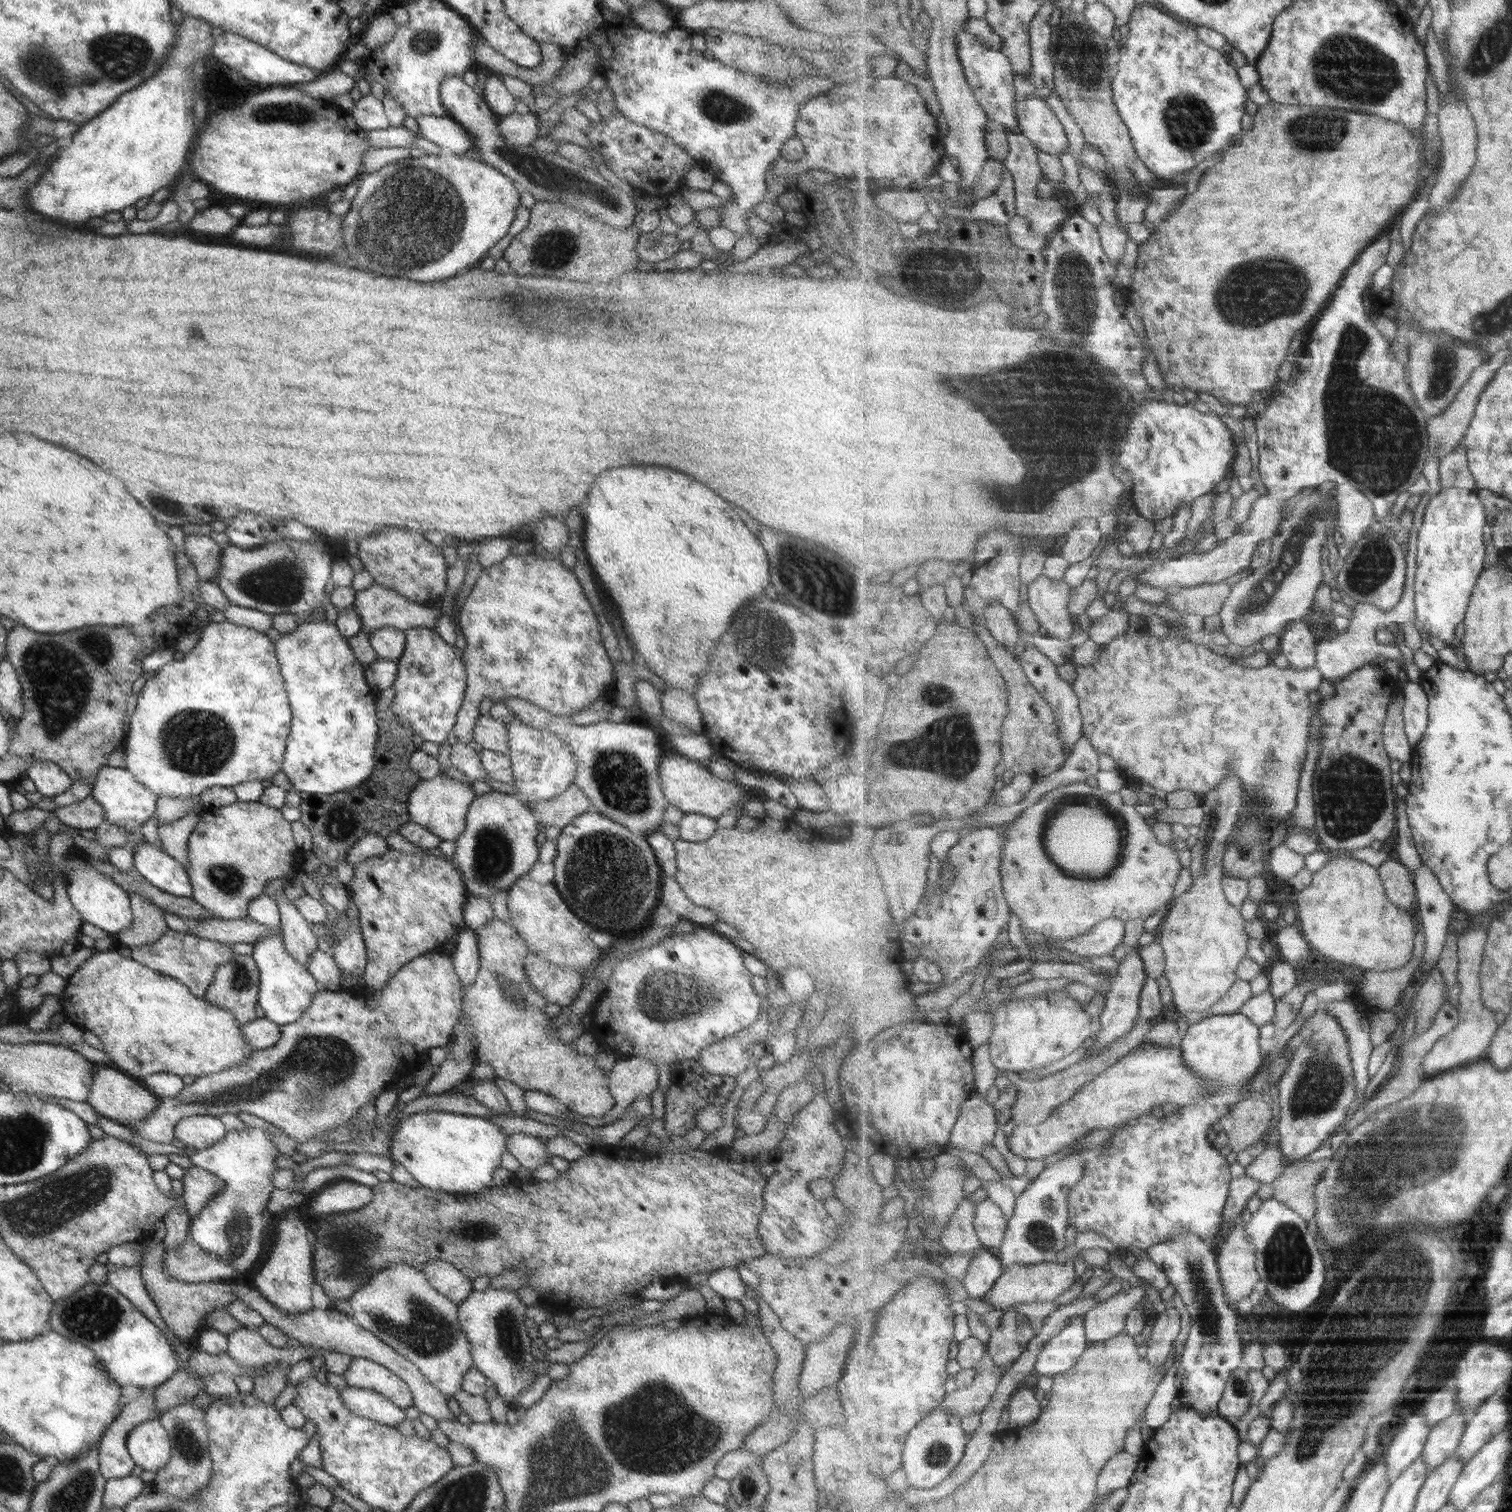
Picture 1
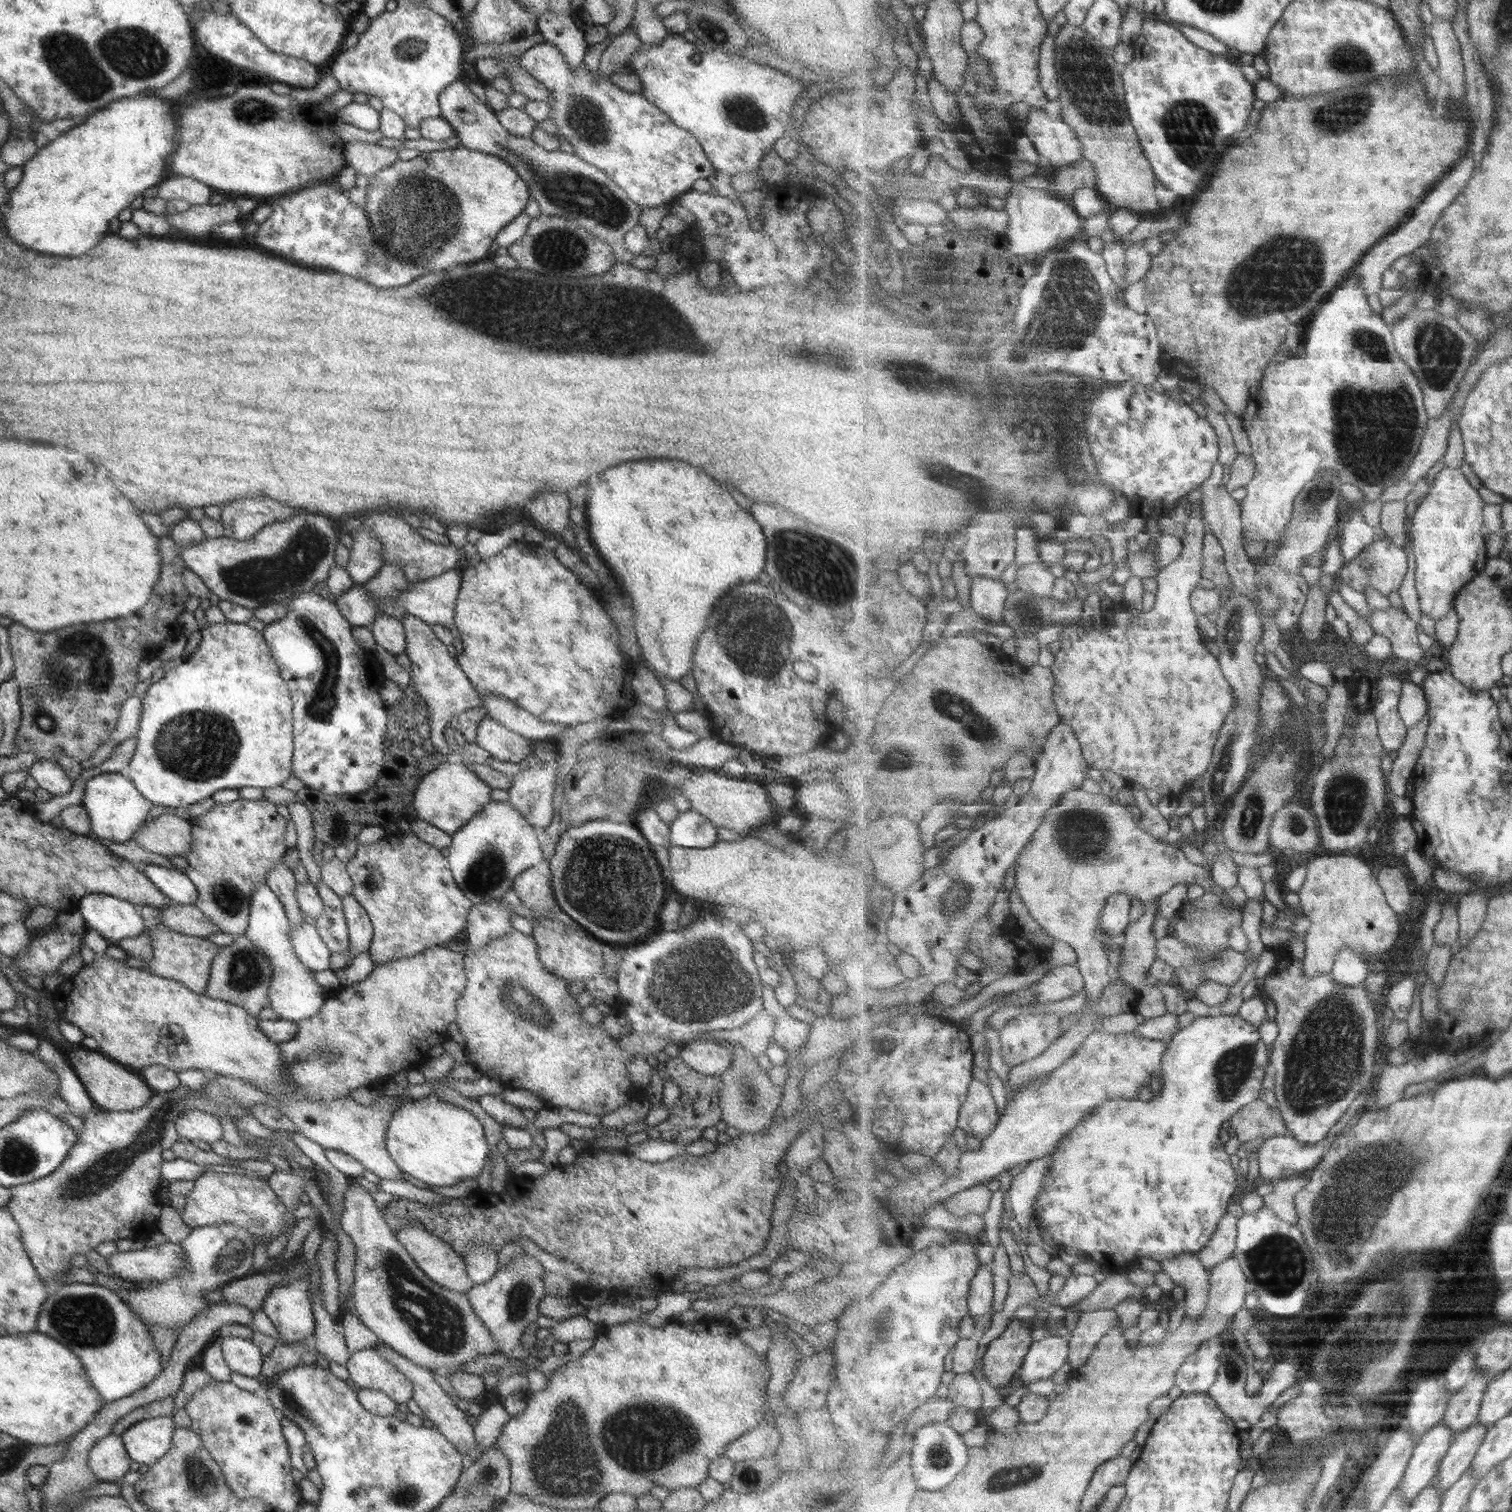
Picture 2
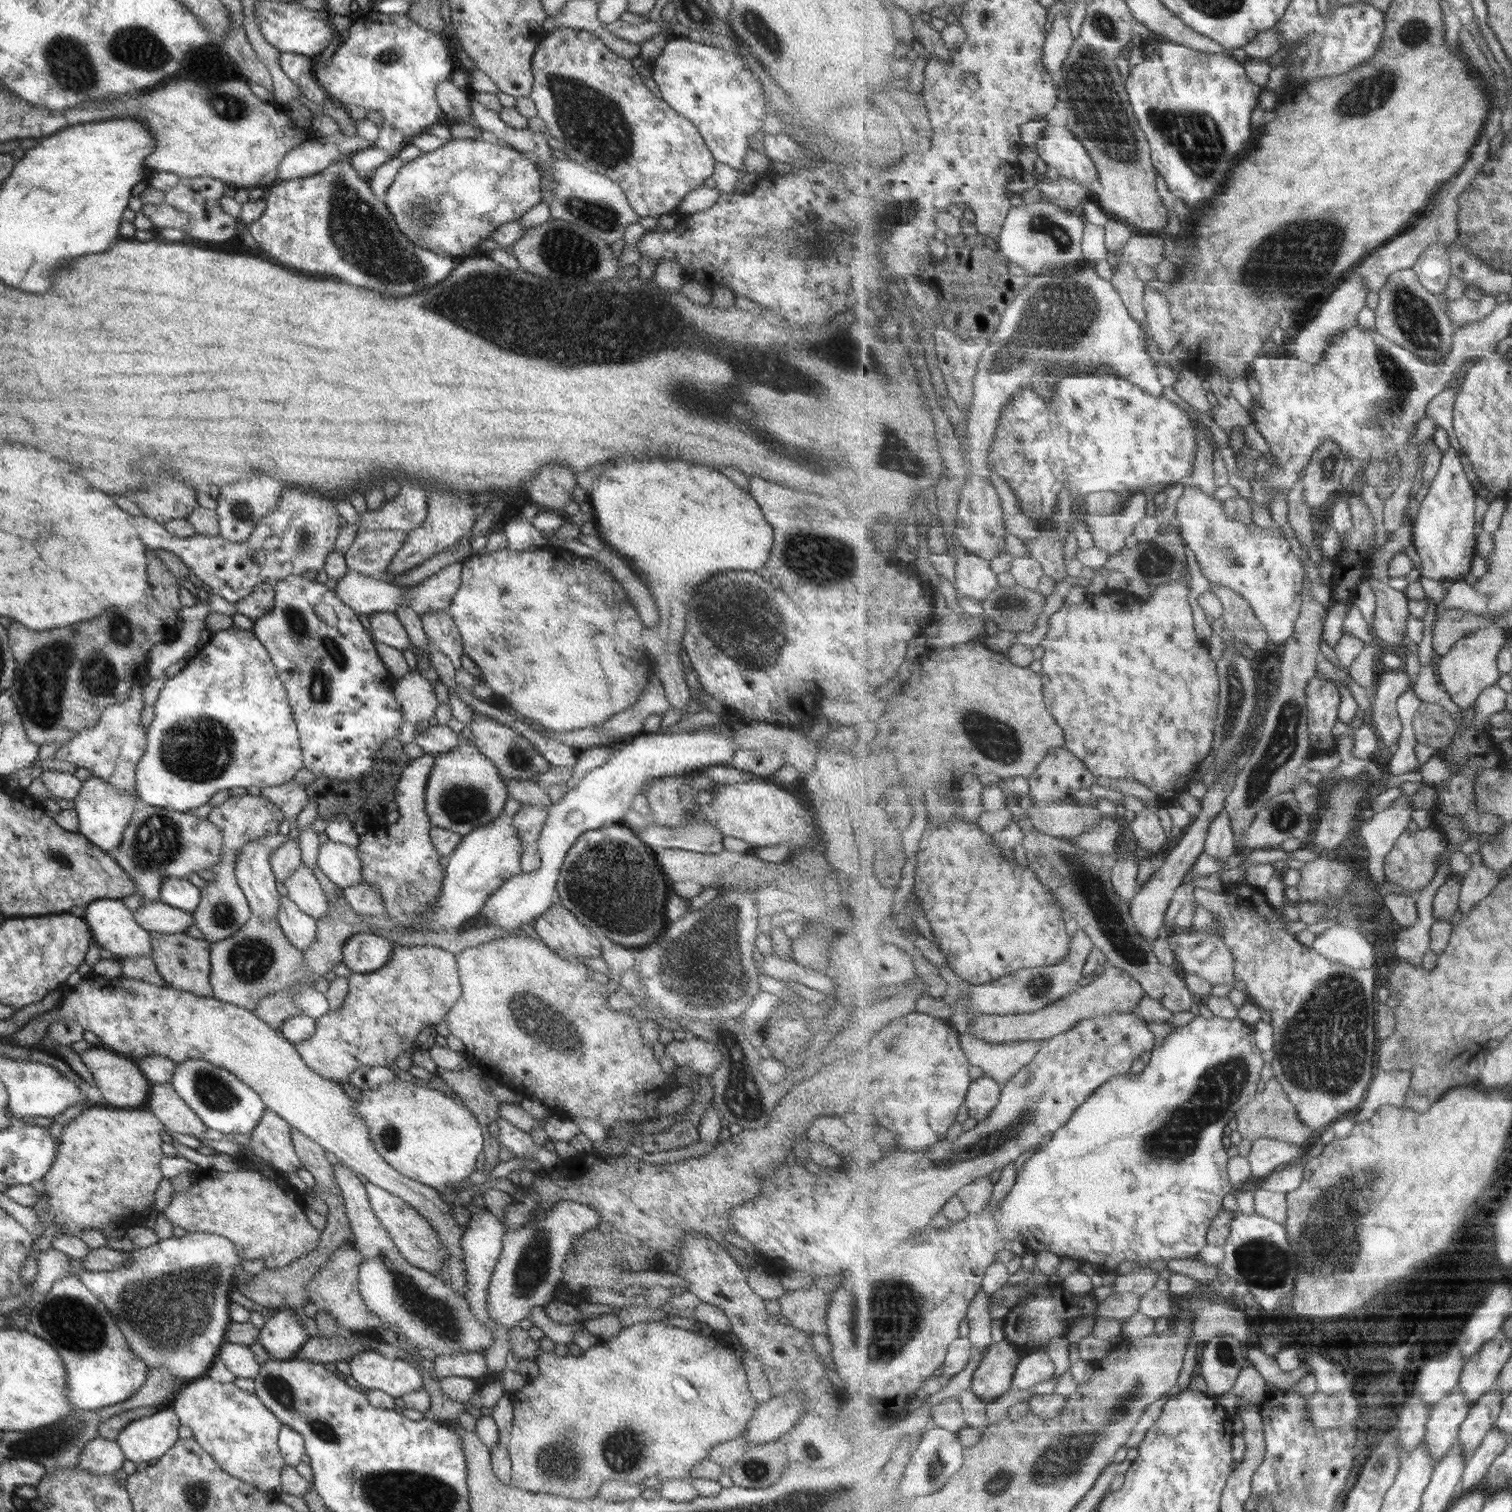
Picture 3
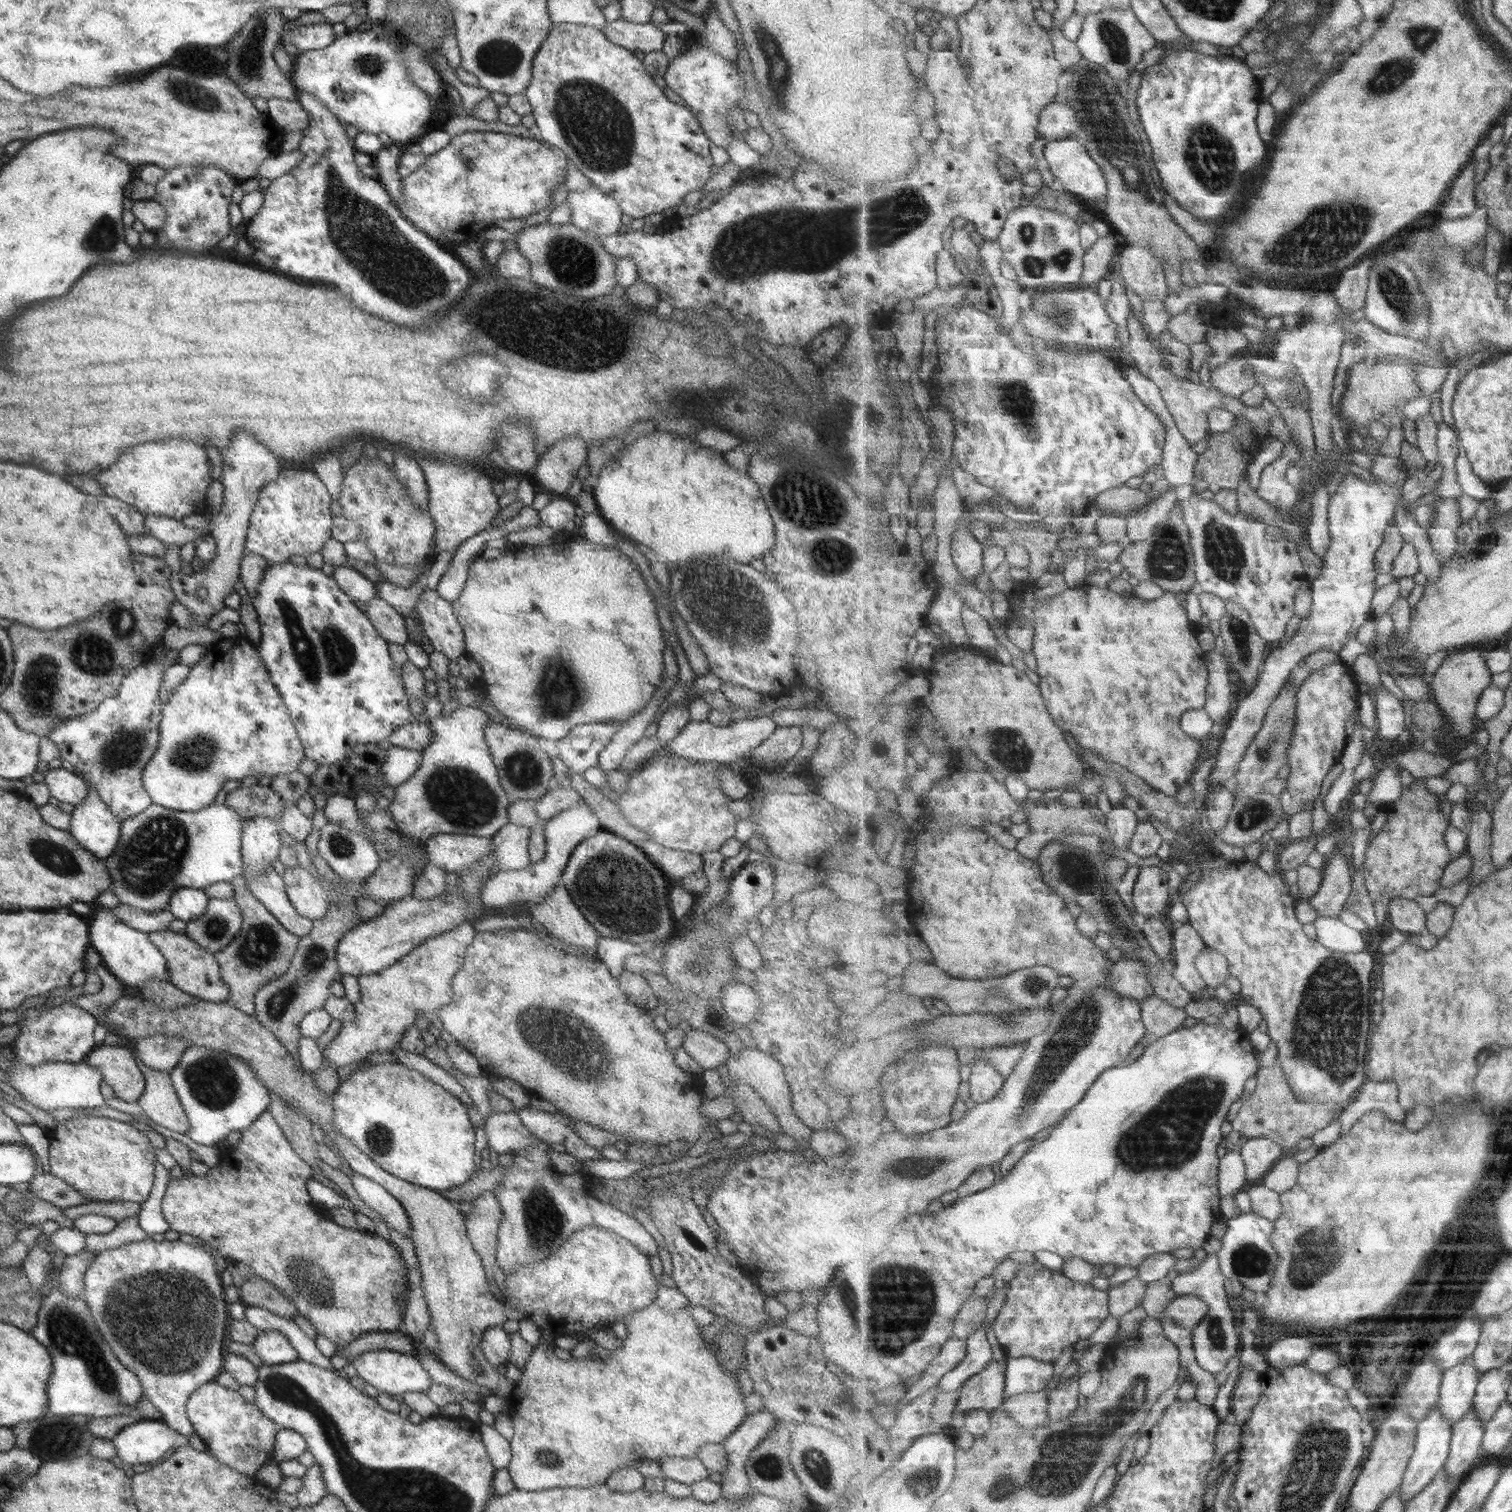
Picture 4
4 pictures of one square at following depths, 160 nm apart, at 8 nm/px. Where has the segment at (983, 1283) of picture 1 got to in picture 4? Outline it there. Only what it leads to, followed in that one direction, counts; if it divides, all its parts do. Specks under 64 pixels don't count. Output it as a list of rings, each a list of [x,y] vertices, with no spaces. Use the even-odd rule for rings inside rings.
[[[984,1328],[969,1336],[966,1341],[967,1356],[938,1382],[941,1393],[959,1391],[972,1376],[979,1374],[993,1360],[991,1342],[987,1340]]]

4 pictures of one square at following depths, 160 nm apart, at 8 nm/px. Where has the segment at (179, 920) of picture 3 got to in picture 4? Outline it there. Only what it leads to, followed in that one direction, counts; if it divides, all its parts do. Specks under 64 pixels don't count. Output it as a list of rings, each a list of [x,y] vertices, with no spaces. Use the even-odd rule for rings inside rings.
[[[117,905],[113,909],[108,908],[119,920],[133,930],[140,933],[149,934],[151,932],[161,932],[167,930],[169,922],[175,917],[168,908],[157,912],[145,912],[127,905]]]

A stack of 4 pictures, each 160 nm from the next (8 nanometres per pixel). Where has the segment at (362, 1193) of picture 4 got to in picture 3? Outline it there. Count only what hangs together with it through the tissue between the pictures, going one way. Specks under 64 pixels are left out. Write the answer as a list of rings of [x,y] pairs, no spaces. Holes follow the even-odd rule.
[[[365,1177],[360,1178],[369,1204],[379,1219],[379,1222],[385,1227],[389,1238],[393,1242],[394,1248],[411,1266],[417,1267],[419,1270],[428,1272],[434,1277],[438,1276],[440,1268],[444,1266],[444,1262],[448,1260],[447,1250],[439,1244],[437,1233],[433,1230],[431,1223],[422,1217],[407,1202],[393,1196],[381,1187],[370,1183]]]

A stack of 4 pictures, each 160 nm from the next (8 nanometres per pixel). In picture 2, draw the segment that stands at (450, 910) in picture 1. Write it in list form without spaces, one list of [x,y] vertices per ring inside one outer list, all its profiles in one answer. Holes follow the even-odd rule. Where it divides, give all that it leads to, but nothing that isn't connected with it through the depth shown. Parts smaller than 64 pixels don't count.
[[[412,803],[406,808],[408,810],[408,818],[402,824],[401,833],[393,837],[384,836],[379,843],[366,844],[365,846],[357,846],[353,857],[349,859],[344,864],[345,870],[349,875],[349,878],[352,882],[352,887],[350,890],[350,895],[361,905],[361,908],[365,911],[365,914],[370,920],[373,935],[371,939],[371,944],[368,946],[368,955],[371,959],[371,963],[374,966],[383,965],[389,961],[397,960],[398,958],[409,958],[422,950],[431,948],[432,946],[445,947],[447,942],[450,942],[453,939],[453,936],[457,934],[460,930],[463,930],[466,925],[466,916],[471,908],[472,902],[463,896],[463,892],[457,888],[455,881],[453,880],[451,871],[448,867],[448,862],[441,851],[425,844],[423,841],[419,840],[410,829],[406,826],[407,823],[410,823],[413,819],[417,819],[414,816],[414,810],[412,810]]]

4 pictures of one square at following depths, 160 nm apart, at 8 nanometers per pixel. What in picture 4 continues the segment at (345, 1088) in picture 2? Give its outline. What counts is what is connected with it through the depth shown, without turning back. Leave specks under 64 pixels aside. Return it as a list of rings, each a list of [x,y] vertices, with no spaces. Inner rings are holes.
[[[461,922],[446,930],[443,934],[427,937],[421,944],[413,947],[393,965],[383,968],[376,974],[357,977],[361,1000],[353,1004],[355,1018],[341,1024],[339,1032],[325,1044],[322,1058],[326,1058],[333,1066],[347,1066],[359,1060],[366,1060],[371,1053],[390,1053],[395,1044],[399,1044],[408,1028],[413,1026],[417,1016],[432,1017],[438,1009],[451,1002],[451,981],[464,962],[465,949],[473,940],[474,930],[469,922]]]

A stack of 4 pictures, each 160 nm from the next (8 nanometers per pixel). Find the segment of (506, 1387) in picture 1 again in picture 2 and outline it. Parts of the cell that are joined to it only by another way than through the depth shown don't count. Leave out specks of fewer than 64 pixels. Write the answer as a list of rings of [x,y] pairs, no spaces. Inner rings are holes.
[[[525,1254],[524,1257],[514,1259],[512,1265],[497,1271],[481,1286],[472,1286],[465,1294],[474,1316],[489,1331],[496,1350],[501,1354],[509,1355],[510,1350],[520,1344],[520,1336],[527,1325],[539,1316],[538,1304],[545,1294],[539,1279],[541,1271],[541,1265]]]

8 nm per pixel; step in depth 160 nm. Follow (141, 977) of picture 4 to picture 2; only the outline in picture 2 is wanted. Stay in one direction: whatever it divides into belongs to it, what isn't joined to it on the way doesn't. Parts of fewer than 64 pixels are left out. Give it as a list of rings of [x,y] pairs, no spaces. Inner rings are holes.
[[[84,894],[78,900],[77,910],[84,920],[84,928],[95,930],[111,945],[115,945],[121,939],[137,936],[145,929],[138,907],[106,894]]]

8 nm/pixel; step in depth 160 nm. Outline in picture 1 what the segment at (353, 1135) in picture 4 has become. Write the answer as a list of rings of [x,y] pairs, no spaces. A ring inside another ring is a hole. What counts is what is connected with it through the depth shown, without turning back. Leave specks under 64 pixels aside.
[[[443,1112],[410,1115],[395,1125],[389,1157],[399,1162],[421,1187],[471,1196],[493,1187],[491,1176],[499,1168],[508,1135],[487,1119]]]

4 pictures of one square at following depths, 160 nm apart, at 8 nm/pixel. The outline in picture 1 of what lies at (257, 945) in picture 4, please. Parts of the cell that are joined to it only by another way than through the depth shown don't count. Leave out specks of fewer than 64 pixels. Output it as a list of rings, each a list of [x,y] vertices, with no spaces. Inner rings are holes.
[[[233,954],[231,961],[217,967],[217,971],[213,975],[213,981],[202,998],[209,1005],[231,1013],[237,1025],[241,1026],[256,1019],[254,1006],[257,1004],[258,986],[259,972],[252,956]]]

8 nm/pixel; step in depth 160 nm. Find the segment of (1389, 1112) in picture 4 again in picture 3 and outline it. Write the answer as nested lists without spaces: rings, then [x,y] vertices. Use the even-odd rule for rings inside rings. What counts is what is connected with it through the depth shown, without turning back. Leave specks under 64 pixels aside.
[[[1377,1066],[1373,1084],[1368,1088],[1367,1098],[1355,1115],[1355,1124],[1371,1119],[1385,1105],[1403,1109],[1406,1105],[1407,1088],[1411,1086],[1412,1072],[1408,1070],[1385,1072],[1385,1069]]]

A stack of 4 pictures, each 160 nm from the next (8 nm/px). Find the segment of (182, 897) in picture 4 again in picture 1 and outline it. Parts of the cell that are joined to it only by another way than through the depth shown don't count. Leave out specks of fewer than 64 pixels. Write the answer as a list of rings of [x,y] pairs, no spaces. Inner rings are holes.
[[[145,840],[133,850],[132,866],[161,892],[185,898],[192,895],[192,884],[186,870],[164,850]]]

